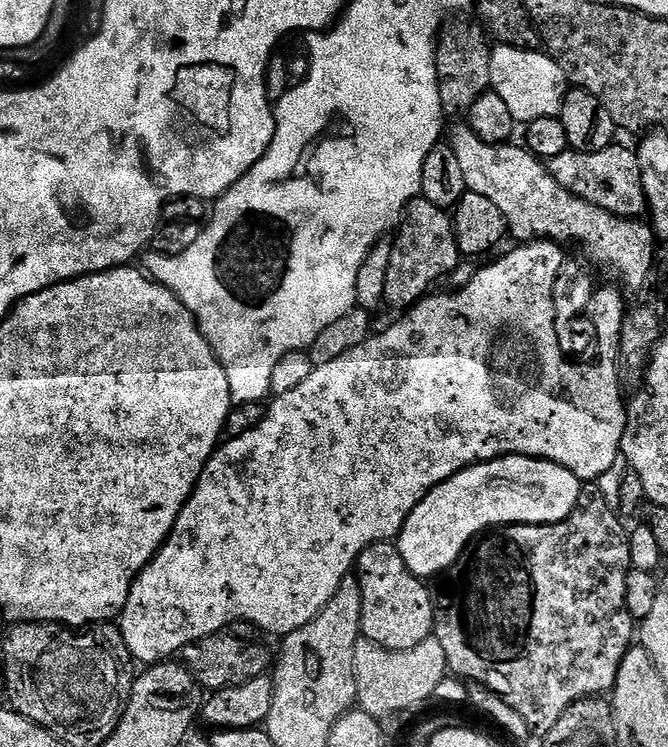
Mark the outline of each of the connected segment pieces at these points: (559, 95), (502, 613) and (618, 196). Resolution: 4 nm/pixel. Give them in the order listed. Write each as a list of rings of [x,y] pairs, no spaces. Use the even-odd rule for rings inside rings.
[[[505,44],[493,47],[490,52],[491,91],[506,102],[510,114],[521,125],[527,126],[538,118],[559,117],[566,103],[564,71],[547,51],[522,50]]]
[[[583,510],[573,512],[571,516],[567,516],[557,524],[509,524],[485,535],[471,549],[471,552],[473,551],[472,561],[461,570],[460,576],[454,577],[449,582],[448,596],[442,597],[441,600],[439,597],[434,604],[436,609],[434,639],[442,642],[442,650],[446,650],[449,669],[456,671],[457,668],[456,672],[465,681],[476,680],[479,684],[497,692],[510,706],[514,706],[514,710],[518,710],[518,714],[522,714],[522,718],[526,718],[526,722],[533,729],[551,728],[556,723],[556,718],[577,700],[596,698],[601,694],[611,693],[612,689],[616,687],[622,658],[634,640],[634,621],[632,615],[624,607],[626,578],[632,568],[630,546],[628,545],[629,535],[629,529],[627,527],[624,529],[614,517],[591,516],[590,513],[583,512]]]
[[[613,142],[609,148],[597,152],[566,151],[547,161],[546,167],[558,186],[562,186],[572,196],[582,198],[610,214],[640,218],[649,211],[637,153],[632,148],[623,148],[620,142]]]

